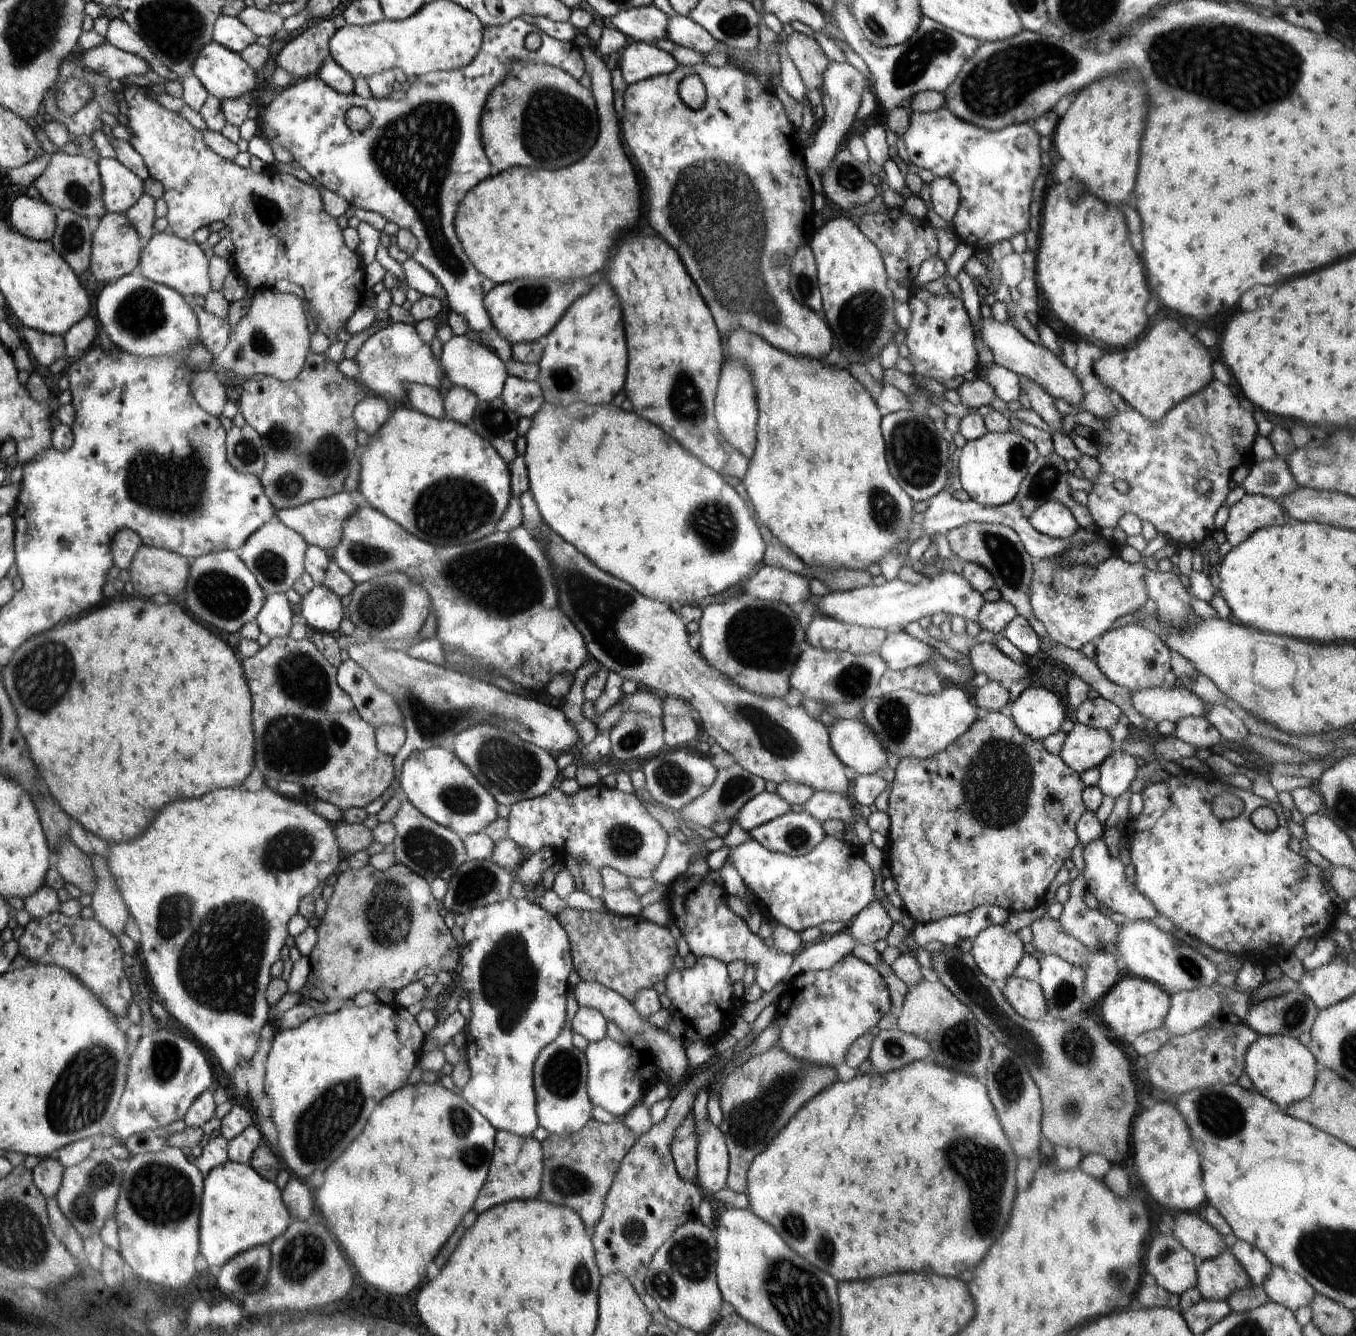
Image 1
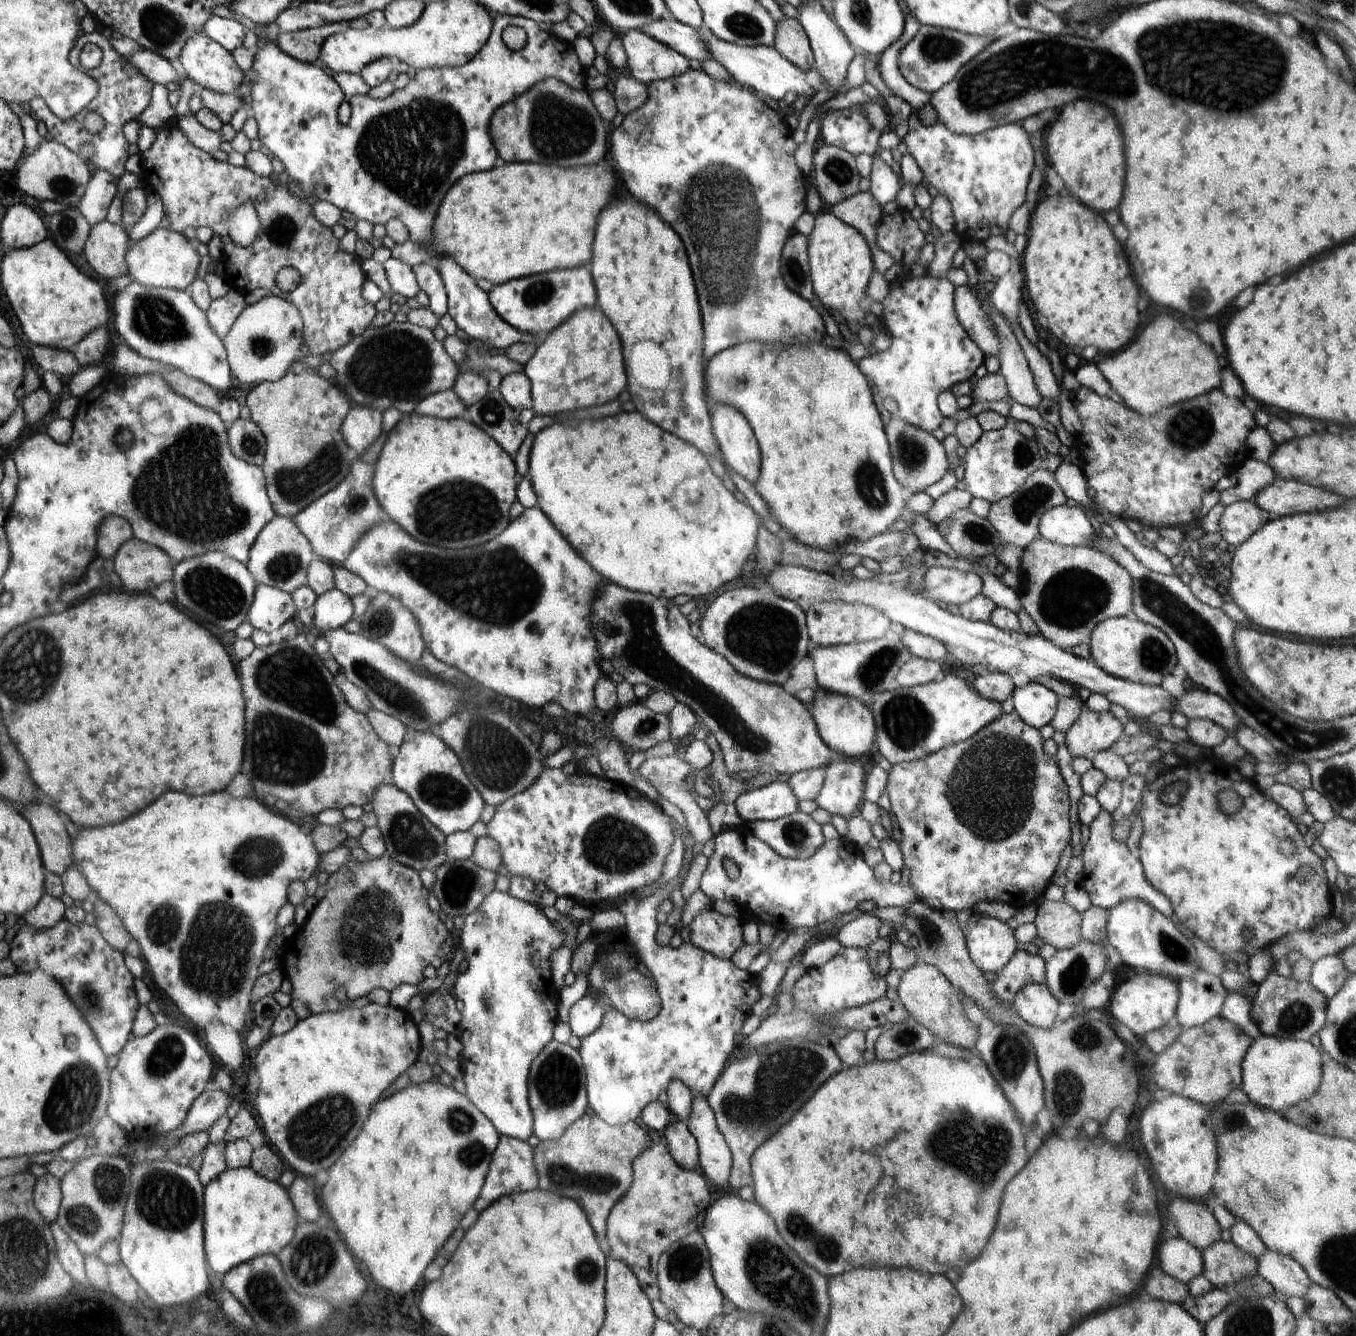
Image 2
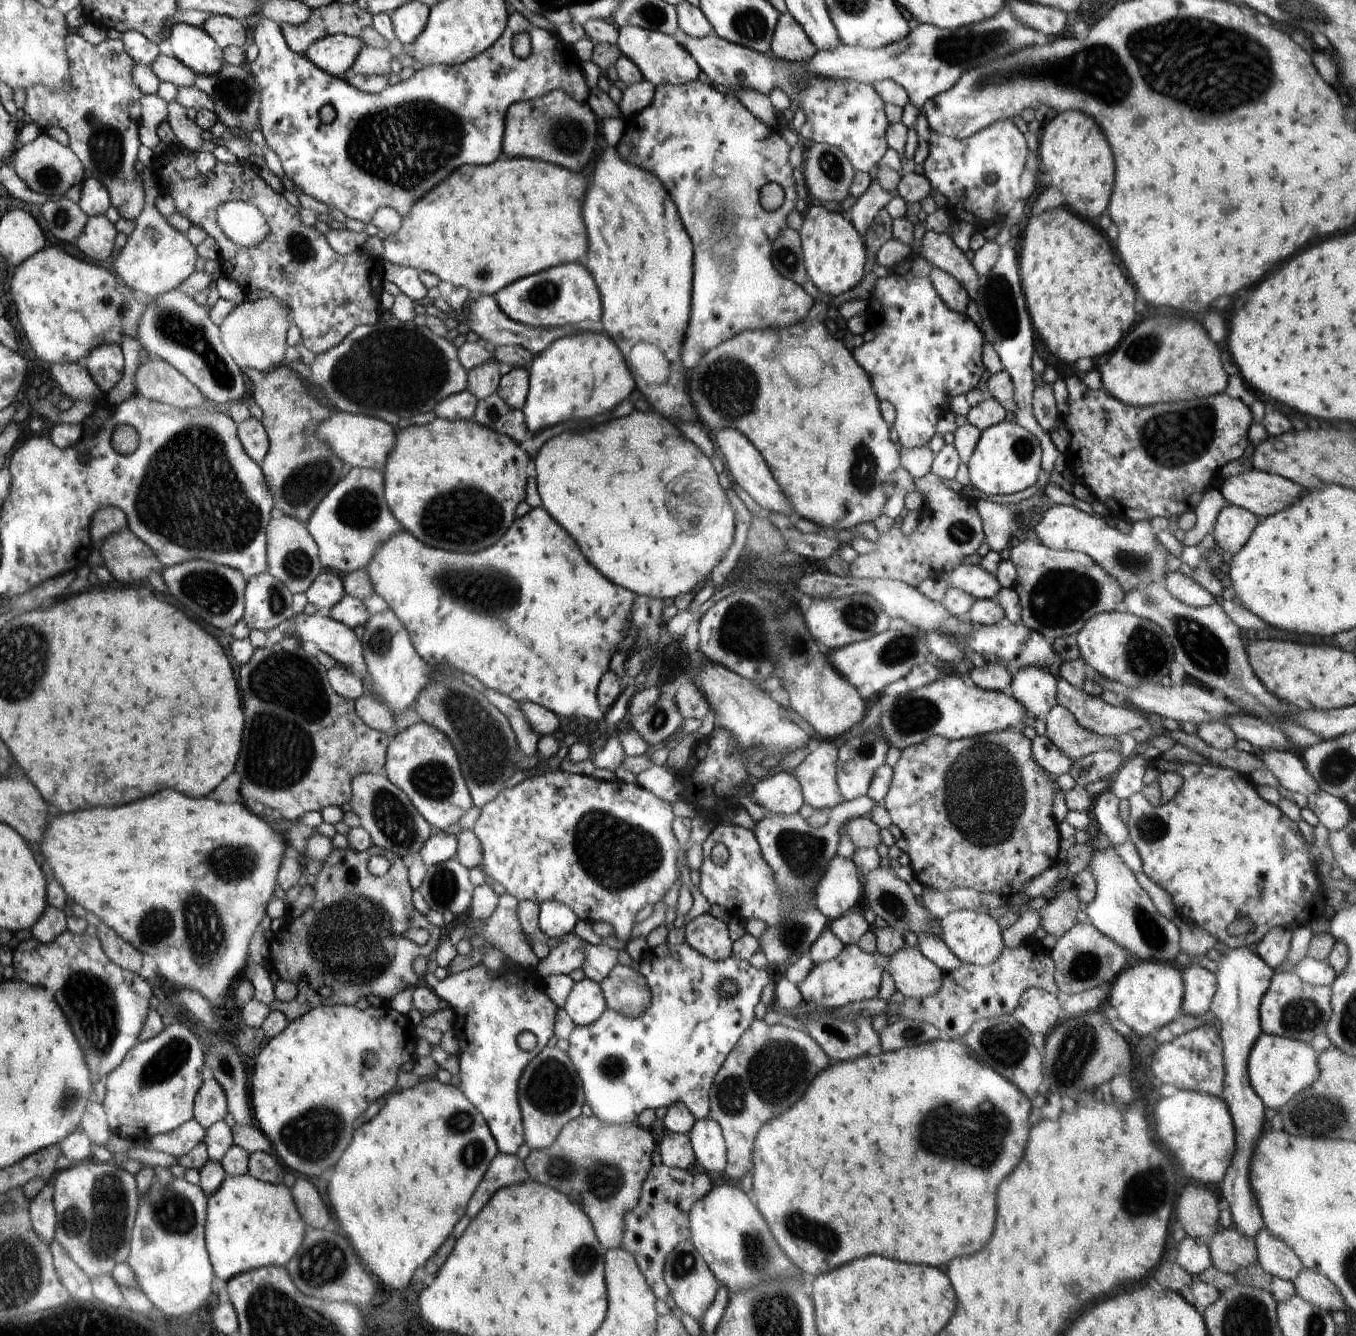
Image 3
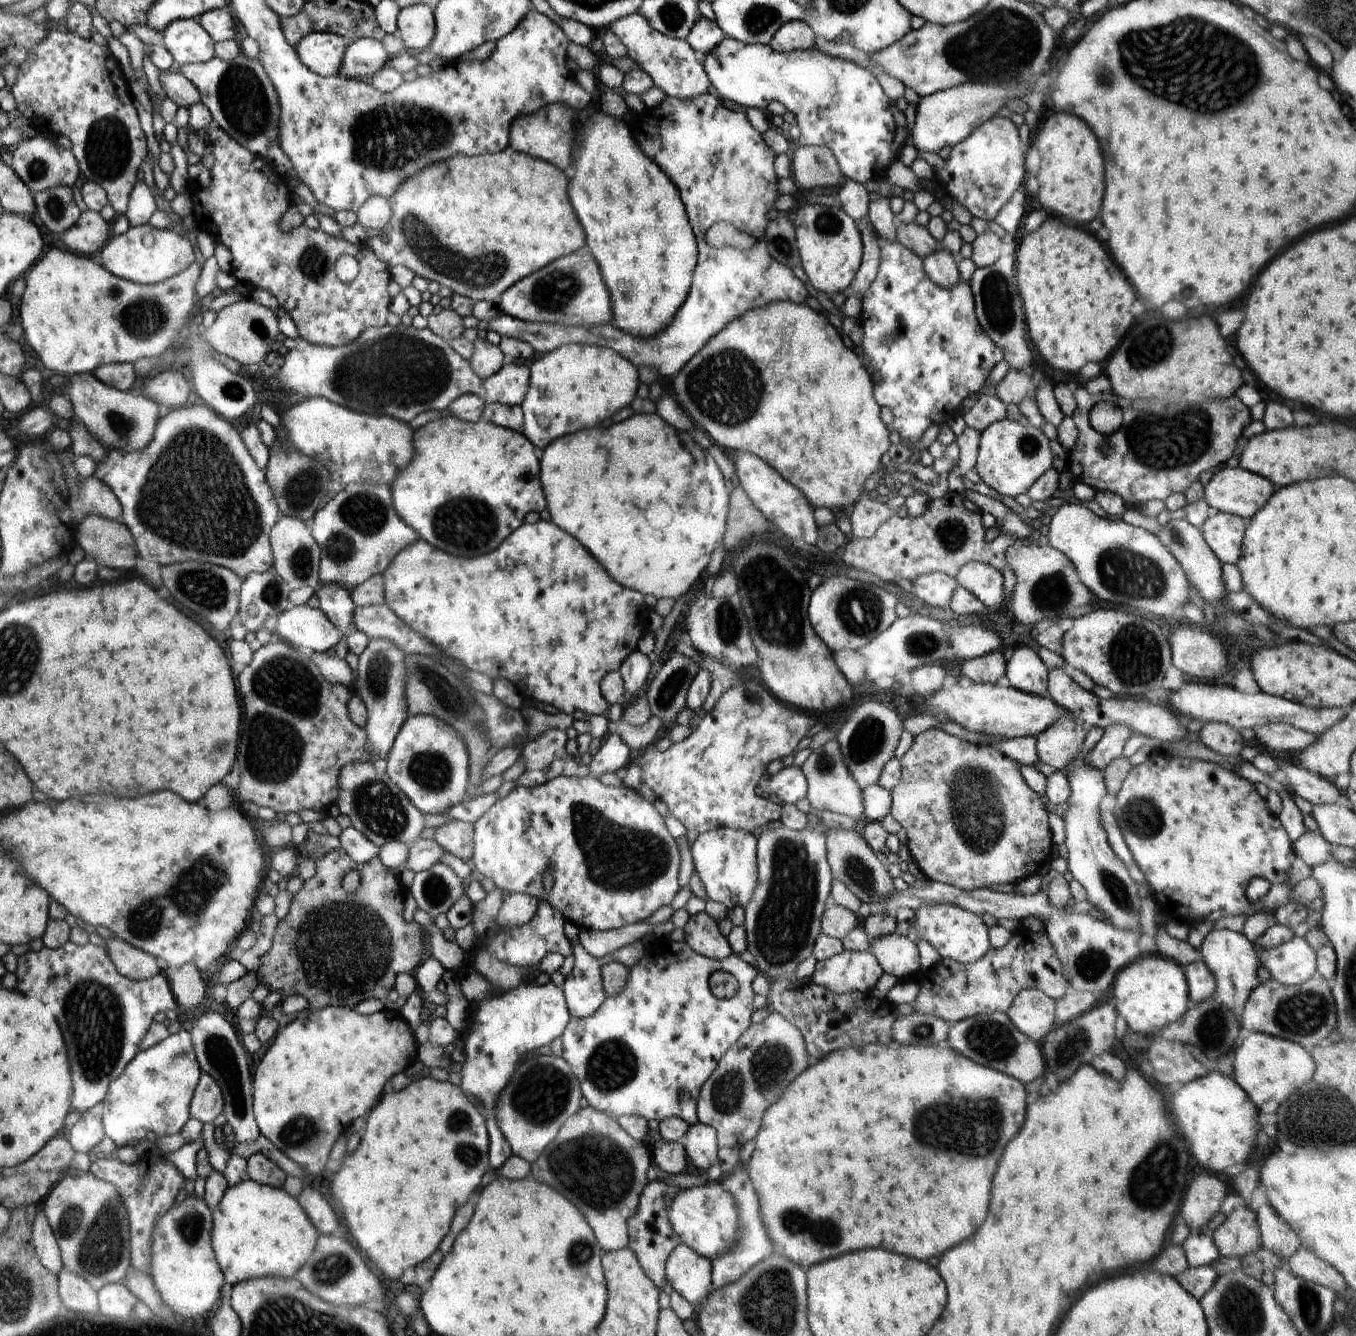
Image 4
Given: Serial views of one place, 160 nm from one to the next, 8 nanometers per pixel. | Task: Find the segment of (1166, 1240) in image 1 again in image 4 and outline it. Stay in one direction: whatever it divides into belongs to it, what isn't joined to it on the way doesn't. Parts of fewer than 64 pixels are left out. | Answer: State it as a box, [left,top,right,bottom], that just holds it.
[1180,1230,1221,1267]

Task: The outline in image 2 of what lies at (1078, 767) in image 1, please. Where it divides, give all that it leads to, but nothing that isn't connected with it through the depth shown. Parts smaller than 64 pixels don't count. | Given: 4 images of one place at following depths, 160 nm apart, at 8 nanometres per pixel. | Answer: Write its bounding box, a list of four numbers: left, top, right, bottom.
[1064,702,1125,758]

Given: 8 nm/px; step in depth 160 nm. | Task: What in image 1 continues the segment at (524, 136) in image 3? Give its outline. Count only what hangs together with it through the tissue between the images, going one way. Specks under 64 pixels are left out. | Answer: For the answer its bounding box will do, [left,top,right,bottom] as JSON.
[480,62,599,172]

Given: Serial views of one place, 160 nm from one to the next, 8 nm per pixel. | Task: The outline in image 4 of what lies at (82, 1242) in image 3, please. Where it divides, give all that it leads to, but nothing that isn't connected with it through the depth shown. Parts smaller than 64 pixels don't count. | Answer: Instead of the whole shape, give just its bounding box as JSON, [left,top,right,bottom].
[41,1171,131,1292]

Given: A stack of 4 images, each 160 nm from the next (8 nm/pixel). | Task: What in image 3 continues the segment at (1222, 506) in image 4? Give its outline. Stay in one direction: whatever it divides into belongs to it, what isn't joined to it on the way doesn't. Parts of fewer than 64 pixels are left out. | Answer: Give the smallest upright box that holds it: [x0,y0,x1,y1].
[1218,469,1306,518]

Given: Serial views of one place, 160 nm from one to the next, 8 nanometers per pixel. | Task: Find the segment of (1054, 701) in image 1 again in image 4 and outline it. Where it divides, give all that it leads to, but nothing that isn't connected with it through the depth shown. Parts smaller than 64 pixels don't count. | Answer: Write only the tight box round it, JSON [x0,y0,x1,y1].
[1005,647,1049,697]

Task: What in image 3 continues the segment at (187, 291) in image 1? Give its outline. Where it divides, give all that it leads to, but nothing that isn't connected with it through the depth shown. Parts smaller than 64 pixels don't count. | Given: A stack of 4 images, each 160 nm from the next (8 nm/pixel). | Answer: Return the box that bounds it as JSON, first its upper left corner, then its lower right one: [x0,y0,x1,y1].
[114,167,197,298]

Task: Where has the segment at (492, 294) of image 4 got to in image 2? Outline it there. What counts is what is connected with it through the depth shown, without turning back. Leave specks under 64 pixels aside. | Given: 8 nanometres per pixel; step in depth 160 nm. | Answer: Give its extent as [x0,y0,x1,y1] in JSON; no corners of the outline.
[391,162,616,285]

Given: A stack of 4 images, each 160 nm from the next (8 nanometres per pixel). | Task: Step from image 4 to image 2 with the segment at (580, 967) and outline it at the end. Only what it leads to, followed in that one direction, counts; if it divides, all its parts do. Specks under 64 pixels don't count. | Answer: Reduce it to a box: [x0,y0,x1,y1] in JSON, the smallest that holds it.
[568,994,608,1037]

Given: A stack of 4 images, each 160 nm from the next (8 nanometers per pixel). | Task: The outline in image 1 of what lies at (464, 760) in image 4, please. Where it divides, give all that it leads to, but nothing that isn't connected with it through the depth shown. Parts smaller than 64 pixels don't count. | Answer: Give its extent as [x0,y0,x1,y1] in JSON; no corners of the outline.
[398,746,499,839]

